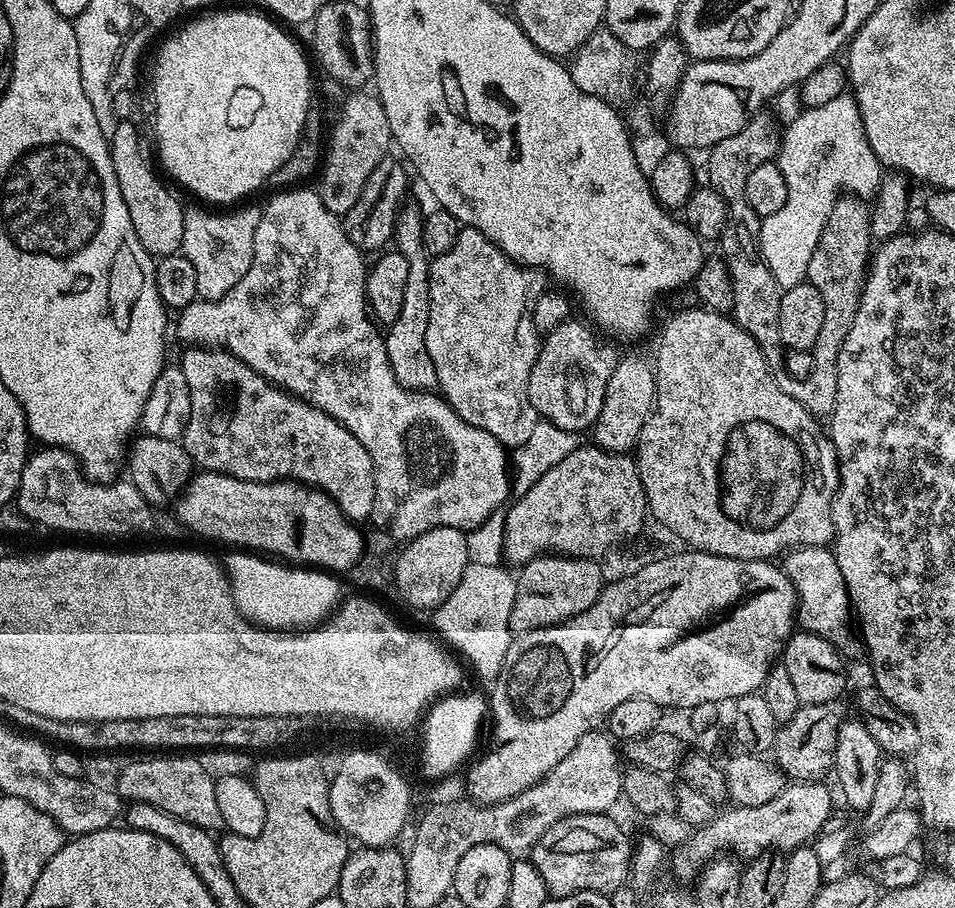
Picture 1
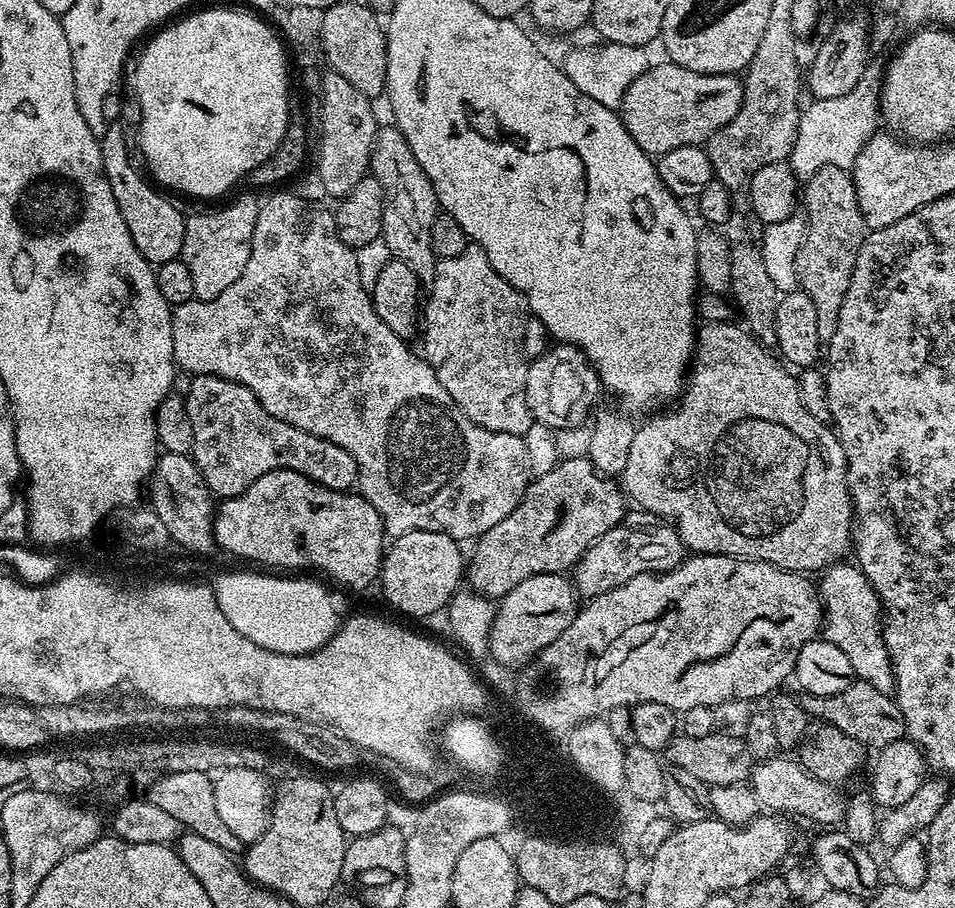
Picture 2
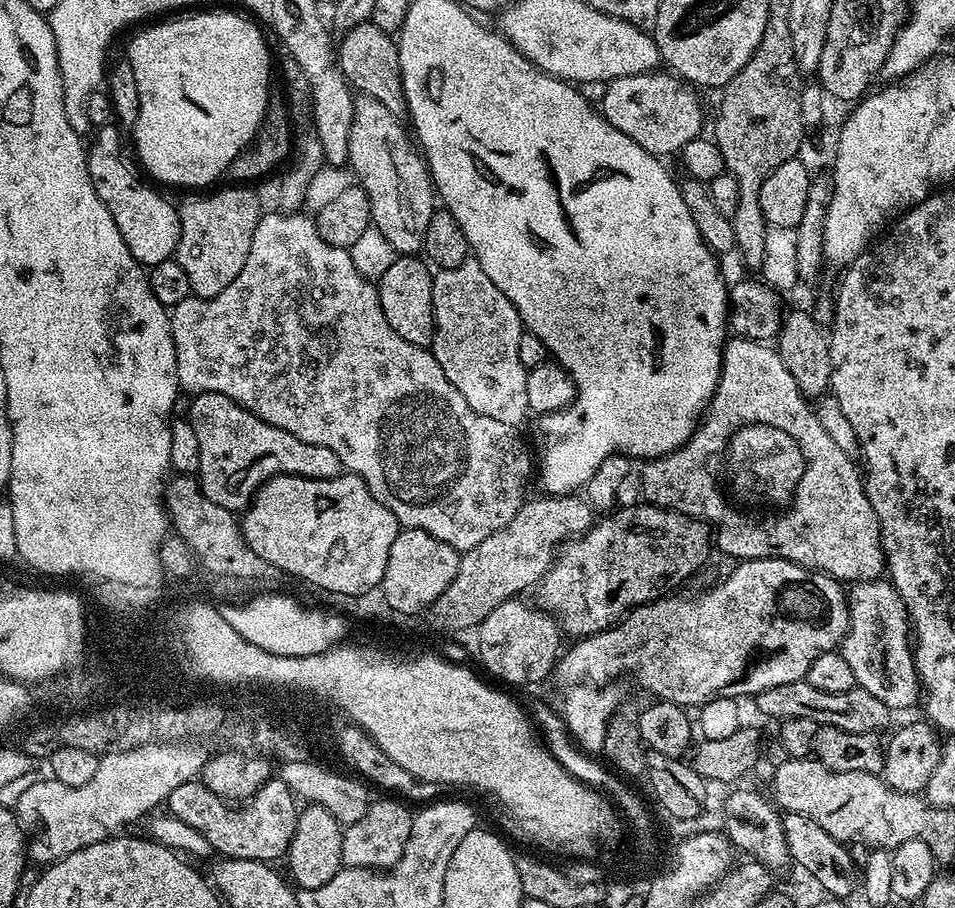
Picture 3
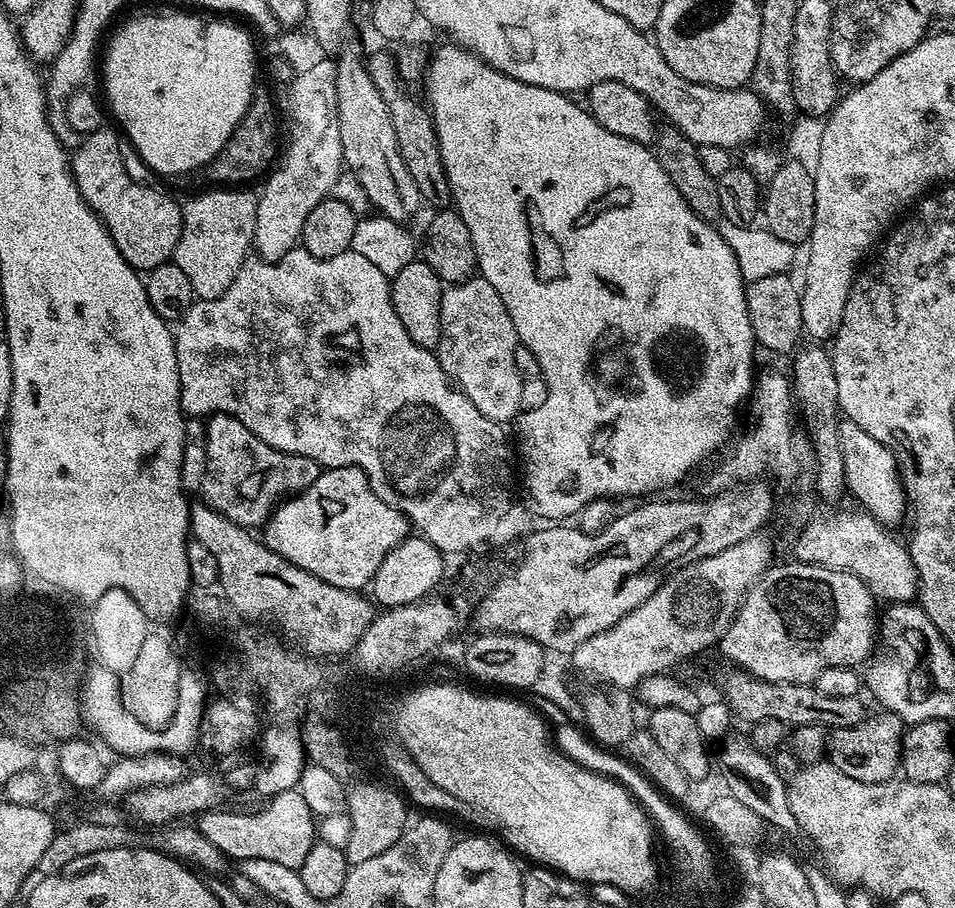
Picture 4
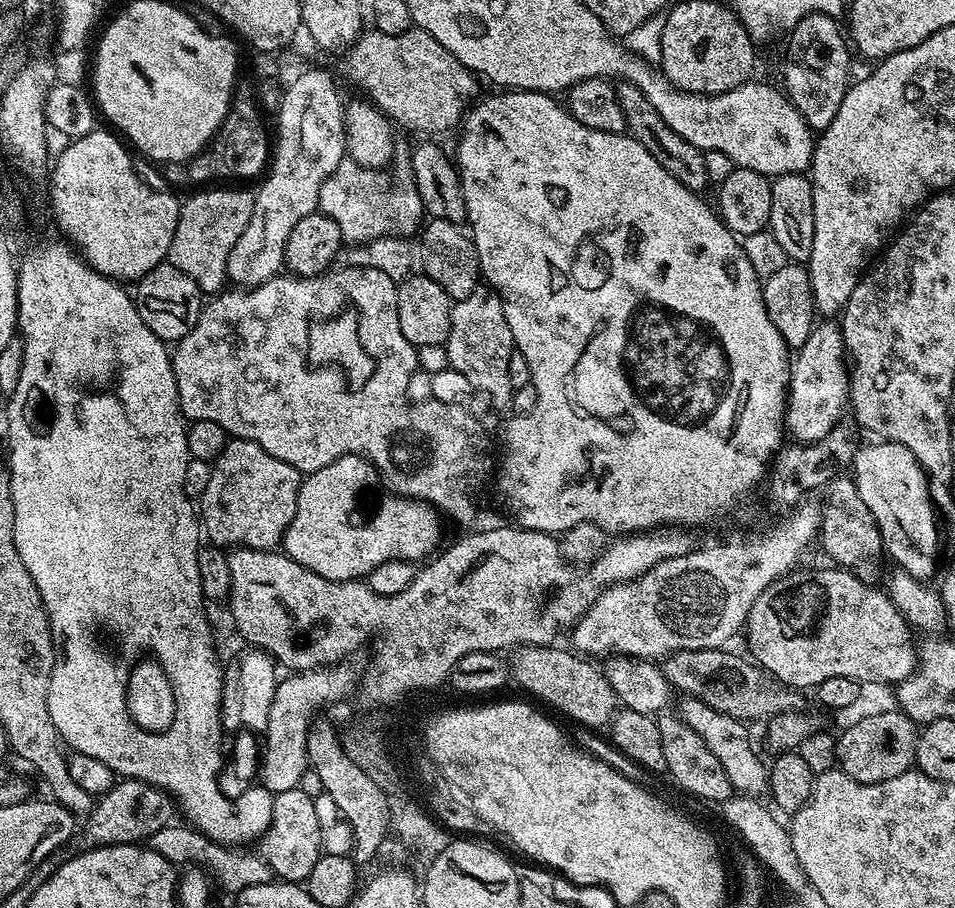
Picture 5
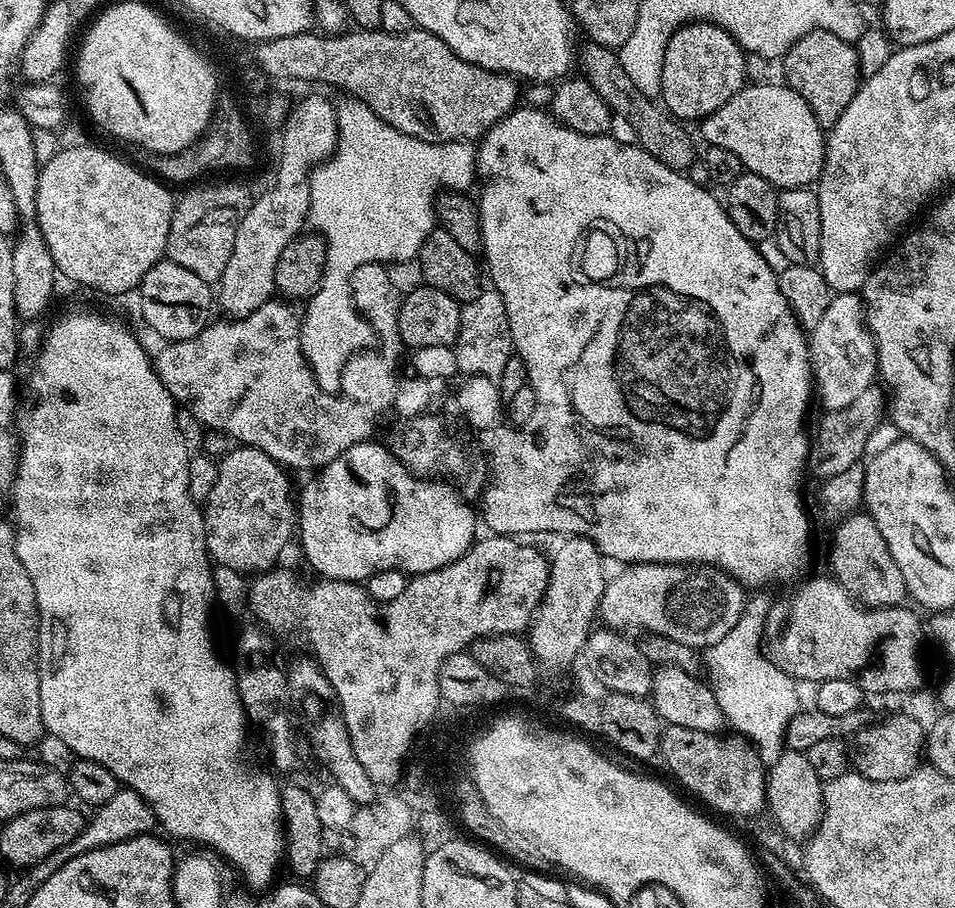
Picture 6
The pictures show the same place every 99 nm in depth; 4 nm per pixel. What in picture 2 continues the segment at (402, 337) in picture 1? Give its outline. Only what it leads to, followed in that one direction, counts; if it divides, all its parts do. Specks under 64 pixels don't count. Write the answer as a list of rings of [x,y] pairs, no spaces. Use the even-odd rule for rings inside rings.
[[[395,126],[381,127],[376,133],[372,147],[371,175],[384,194],[384,217],[382,218],[382,244],[388,247],[388,256],[398,262],[406,262],[410,270],[420,279],[421,285],[430,286],[434,282],[437,256],[434,246],[430,246],[430,226],[438,214],[436,191],[426,178],[418,158],[410,150],[406,138]]]

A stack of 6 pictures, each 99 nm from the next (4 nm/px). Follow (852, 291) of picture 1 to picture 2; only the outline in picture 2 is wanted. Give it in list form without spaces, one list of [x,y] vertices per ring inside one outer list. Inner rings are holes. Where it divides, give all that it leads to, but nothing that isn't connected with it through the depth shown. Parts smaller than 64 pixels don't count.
[[[822,166],[807,177],[805,184],[808,185],[802,188],[802,212],[806,217],[806,227],[796,255],[796,278],[799,287],[818,310],[818,334],[821,341],[827,342],[836,330],[842,302],[850,290],[854,264],[858,262],[858,250],[866,229],[856,197],[856,183],[849,169]]]

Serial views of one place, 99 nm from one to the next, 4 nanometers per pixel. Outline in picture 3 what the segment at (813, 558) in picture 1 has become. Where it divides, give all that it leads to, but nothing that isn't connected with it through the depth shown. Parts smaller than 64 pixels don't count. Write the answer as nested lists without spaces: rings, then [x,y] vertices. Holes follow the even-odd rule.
[[[884,578],[861,580],[853,583],[847,589],[846,595],[848,597],[848,632],[844,636],[842,655],[846,658],[846,662],[850,662],[850,670],[854,670],[857,685],[870,690],[870,694],[874,694],[874,698],[879,698],[881,702],[886,702],[886,706],[890,710],[912,708],[915,704],[917,707],[918,701],[922,696],[922,689],[920,678],[916,674],[914,648],[910,643],[908,611],[902,602],[902,598],[891,583]]]

